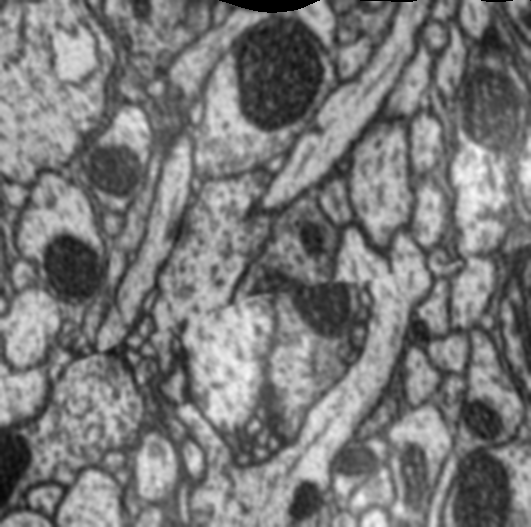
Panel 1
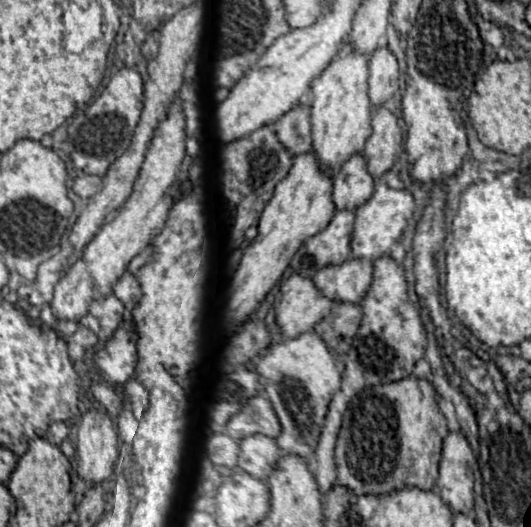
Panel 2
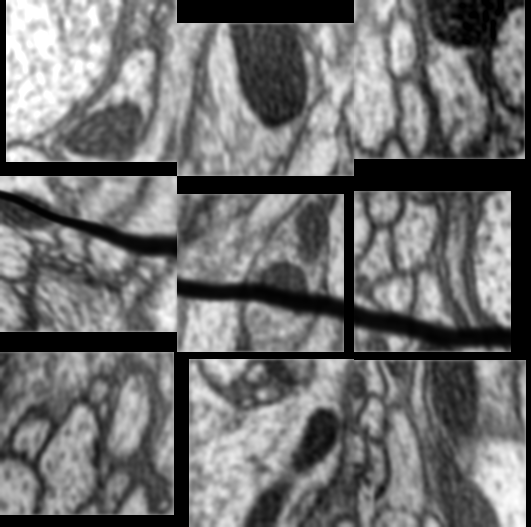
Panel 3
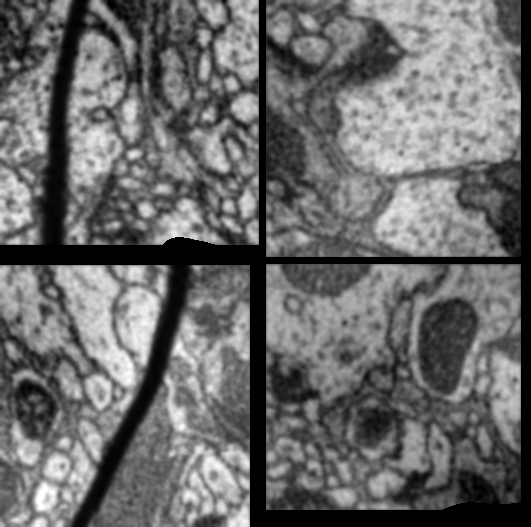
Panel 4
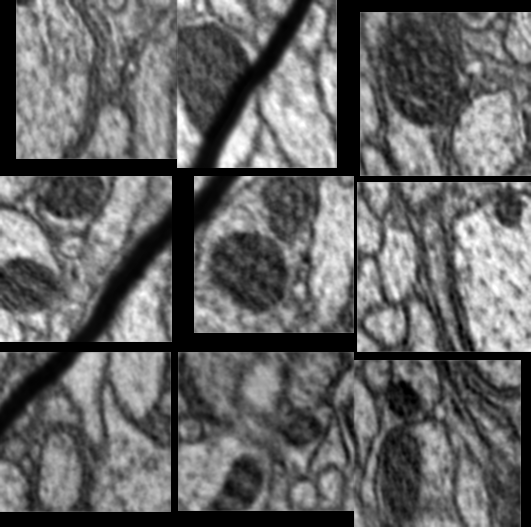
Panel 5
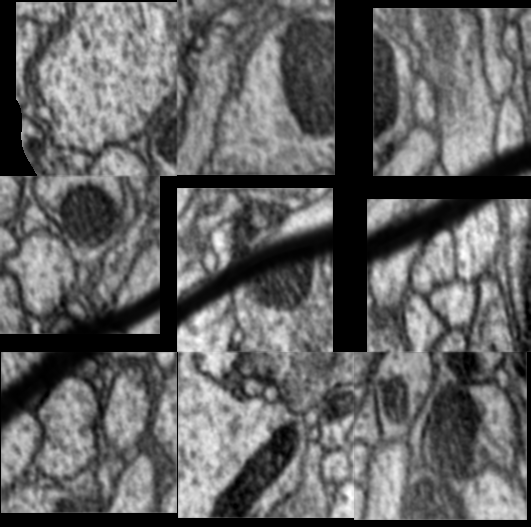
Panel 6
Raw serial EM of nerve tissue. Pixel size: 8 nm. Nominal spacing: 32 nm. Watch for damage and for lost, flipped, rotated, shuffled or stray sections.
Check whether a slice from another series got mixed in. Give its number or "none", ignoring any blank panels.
4

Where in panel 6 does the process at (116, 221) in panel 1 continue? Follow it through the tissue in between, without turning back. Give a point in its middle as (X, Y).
(137, 177)

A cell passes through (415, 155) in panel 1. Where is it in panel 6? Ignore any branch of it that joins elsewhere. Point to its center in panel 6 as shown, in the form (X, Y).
(511, 131)

